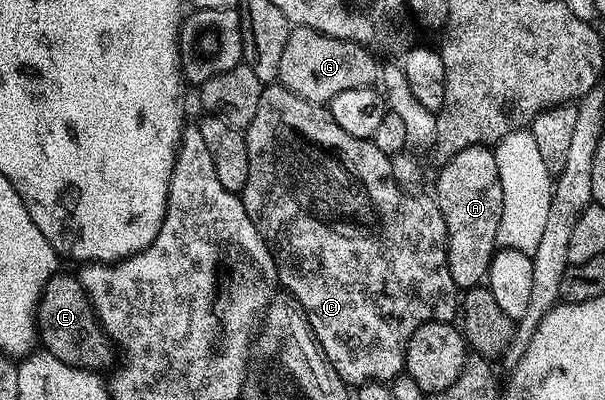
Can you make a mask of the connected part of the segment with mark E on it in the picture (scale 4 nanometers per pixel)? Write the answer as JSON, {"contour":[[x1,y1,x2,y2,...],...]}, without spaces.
{"contour":[[56,272,45,284,37,311,37,338,46,353,70,366,103,372,111,362,113,342,108,337,83,285,74,273]]}

